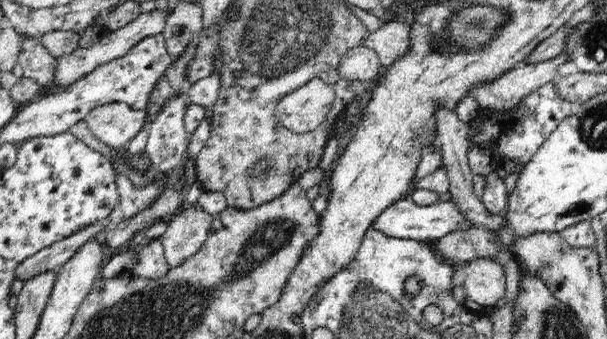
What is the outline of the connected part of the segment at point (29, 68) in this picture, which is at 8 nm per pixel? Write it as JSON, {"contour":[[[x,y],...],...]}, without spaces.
{"contour":[[[21,36],[20,52],[17,58],[23,69],[23,77],[34,79],[43,92],[50,91],[57,60],[41,44],[41,38]]]}

